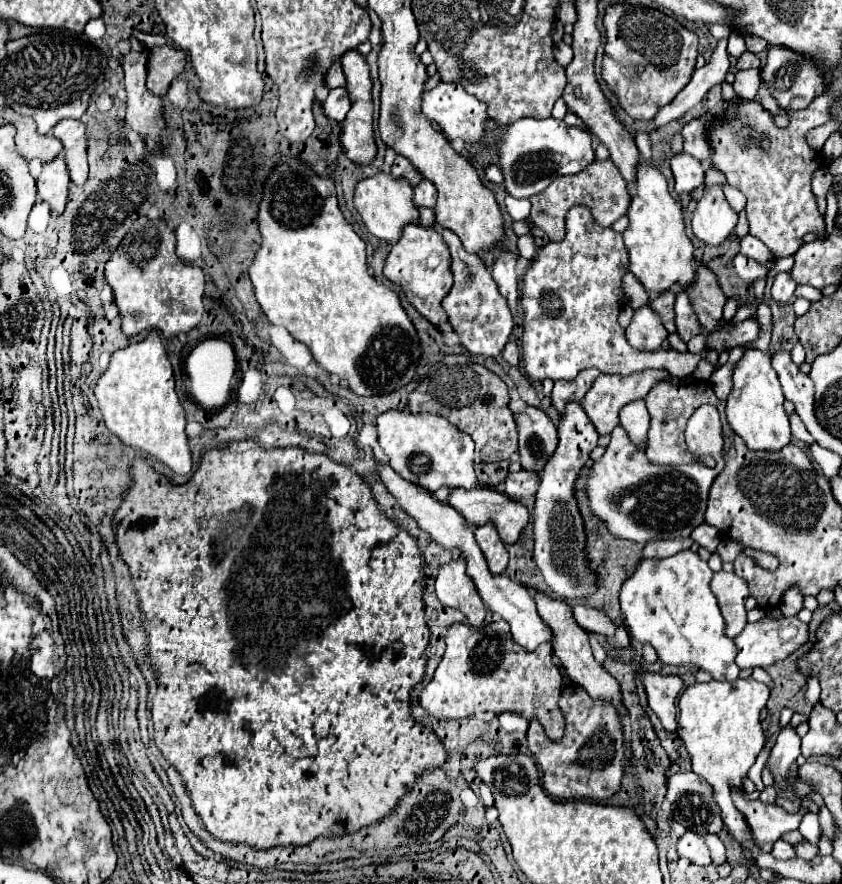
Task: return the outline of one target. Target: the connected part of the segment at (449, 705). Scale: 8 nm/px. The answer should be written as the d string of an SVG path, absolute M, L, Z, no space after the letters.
M497 619L489 625L479 627L479 629L455 623L447 633L447 651L445 651L441 663L437 665L433 679L419 691L419 705L429 715L433 715L437 719L447 719L447 721L449 719L465 719L465 717L471 717L481 711L493 713L493 715L501 715L507 711L517 713L529 721L537 719L543 725L545 735L551 741L559 741L563 737L563 727L565 727L563 713L557 707L557 701L561 697L561 689L563 689L561 673L551 661L551 647L549 645L541 645L533 653L527 653L517 643L513 643L511 633L509 633L509 625L505 625L503 619Z

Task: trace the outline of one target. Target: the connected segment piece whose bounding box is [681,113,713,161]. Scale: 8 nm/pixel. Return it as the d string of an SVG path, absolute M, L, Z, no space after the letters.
M705 113L703 117L689 121L681 131L683 143L685 143L685 153L689 153L691 157L695 157L699 161L705 161L711 155L711 149L705 139L705 119L709 115L713 115L713 113Z

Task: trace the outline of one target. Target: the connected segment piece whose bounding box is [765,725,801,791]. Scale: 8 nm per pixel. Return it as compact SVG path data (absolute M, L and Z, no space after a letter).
M787 725L785 729L781 729L781 733L779 733L779 737L777 737L773 749L771 749L771 755L767 757L765 765L773 775L775 787L781 789L781 791L791 789L789 787L789 769L795 763L795 759L801 755L799 745L801 745L799 735L795 733L795 729L791 729Z

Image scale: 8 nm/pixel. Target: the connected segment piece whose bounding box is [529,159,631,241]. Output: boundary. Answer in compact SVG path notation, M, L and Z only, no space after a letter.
M607 159L607 161L593 161L589 169L583 169L577 175L567 175L567 177L557 177L545 191L539 195L533 195L531 199L531 221L535 227L547 233L551 241L561 241L565 239L565 215L569 207L575 205L585 205L591 211L591 217L597 219L597 225L601 227L611 227L621 215L627 213L627 207L631 203L631 195L627 191L627 181L621 177L617 167Z

